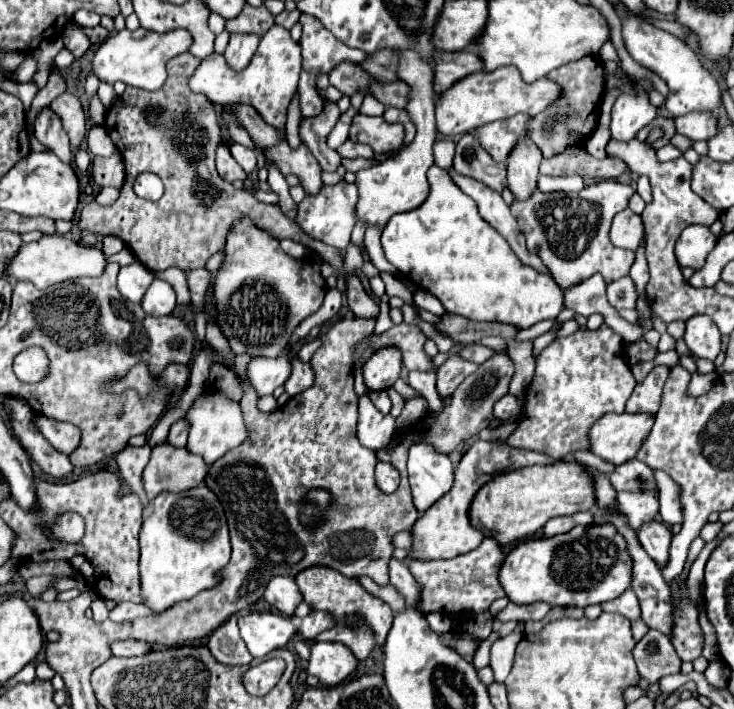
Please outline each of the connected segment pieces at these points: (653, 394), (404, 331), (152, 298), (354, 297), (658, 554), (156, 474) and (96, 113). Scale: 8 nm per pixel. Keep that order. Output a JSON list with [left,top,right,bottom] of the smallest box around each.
[[625,366,669,414],[354,322,435,372],[141,278,177,316],[347,276,379,318],[637,520,673,566],[143,442,209,500],[89,96,105,126]]

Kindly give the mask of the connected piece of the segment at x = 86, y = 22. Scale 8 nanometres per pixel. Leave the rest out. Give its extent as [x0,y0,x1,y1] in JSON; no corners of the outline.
[73,9,100,27]

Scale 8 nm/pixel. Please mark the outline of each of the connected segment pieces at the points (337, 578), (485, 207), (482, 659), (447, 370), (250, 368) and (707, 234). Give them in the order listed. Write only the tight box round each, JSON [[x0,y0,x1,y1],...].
[[295,568,393,648],[447,168,545,272],[473,632,500,670],[437,356,477,398],[247,350,295,396],[675,226,717,270]]

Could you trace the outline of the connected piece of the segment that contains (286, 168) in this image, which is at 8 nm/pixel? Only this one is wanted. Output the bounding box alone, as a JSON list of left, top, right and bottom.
[265,140,323,196]

